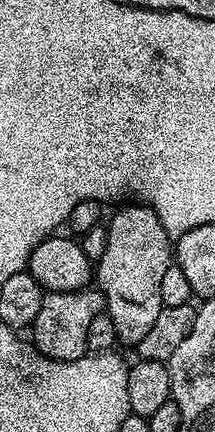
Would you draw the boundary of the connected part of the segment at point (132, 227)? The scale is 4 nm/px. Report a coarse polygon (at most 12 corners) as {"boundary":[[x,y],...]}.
{"boundary":[[143,203],[107,218],[94,285],[134,347],[164,309],[174,241]]}

